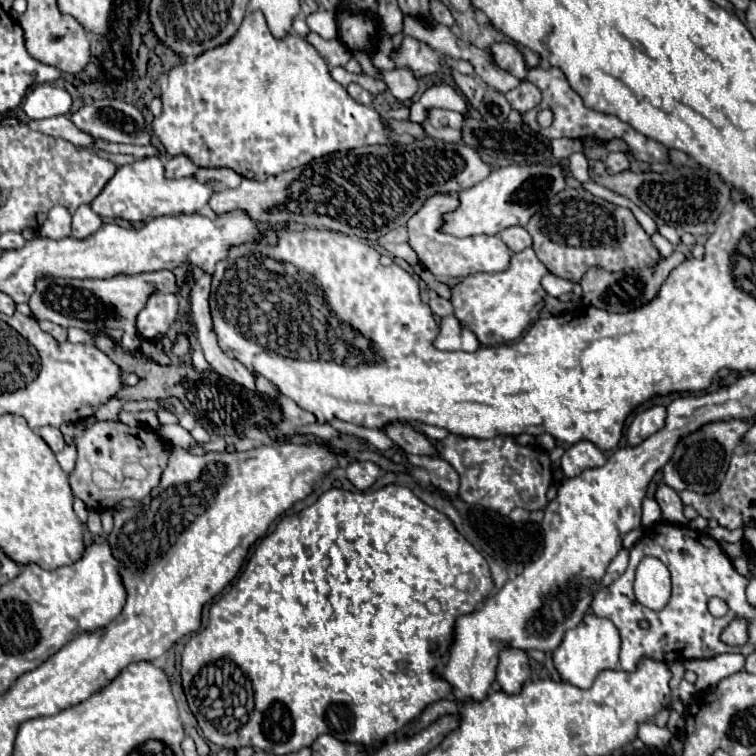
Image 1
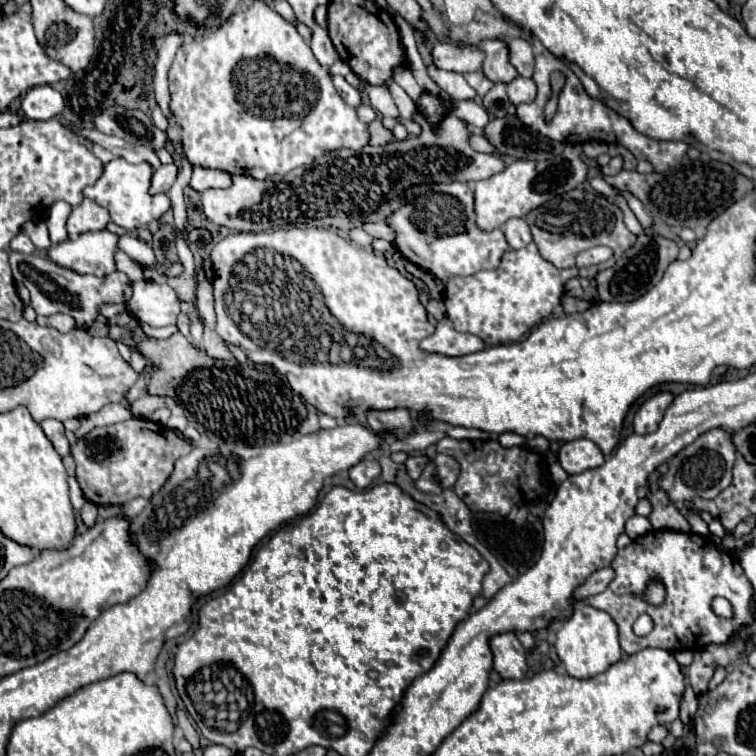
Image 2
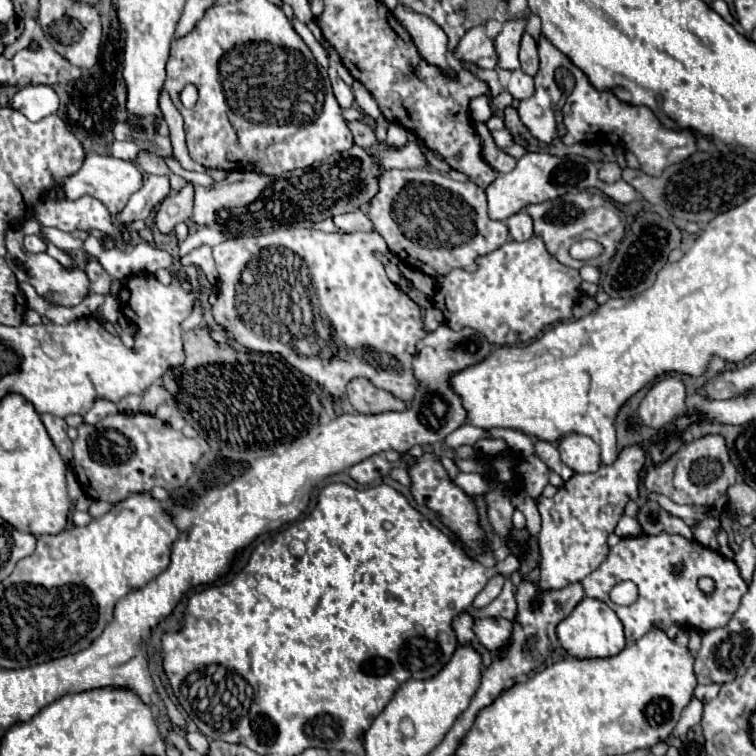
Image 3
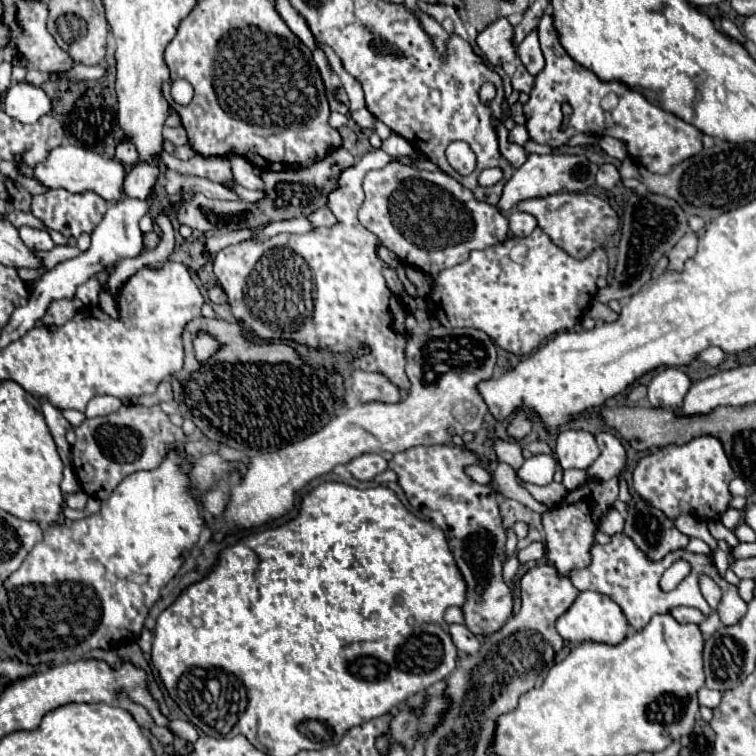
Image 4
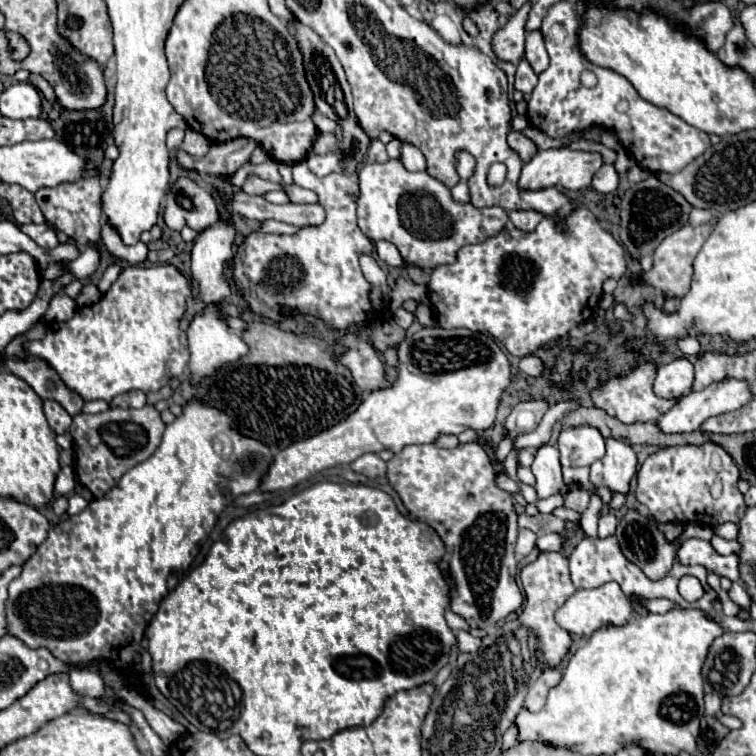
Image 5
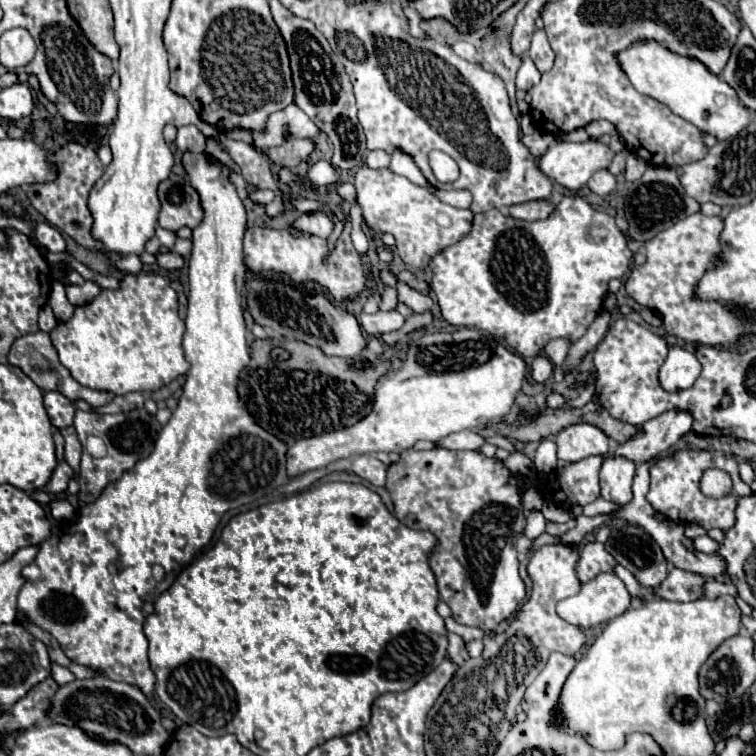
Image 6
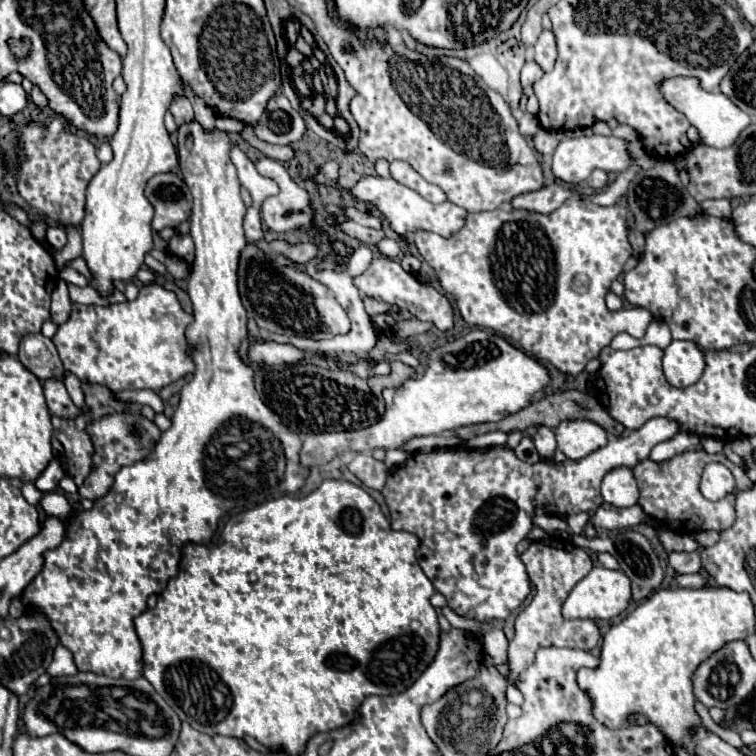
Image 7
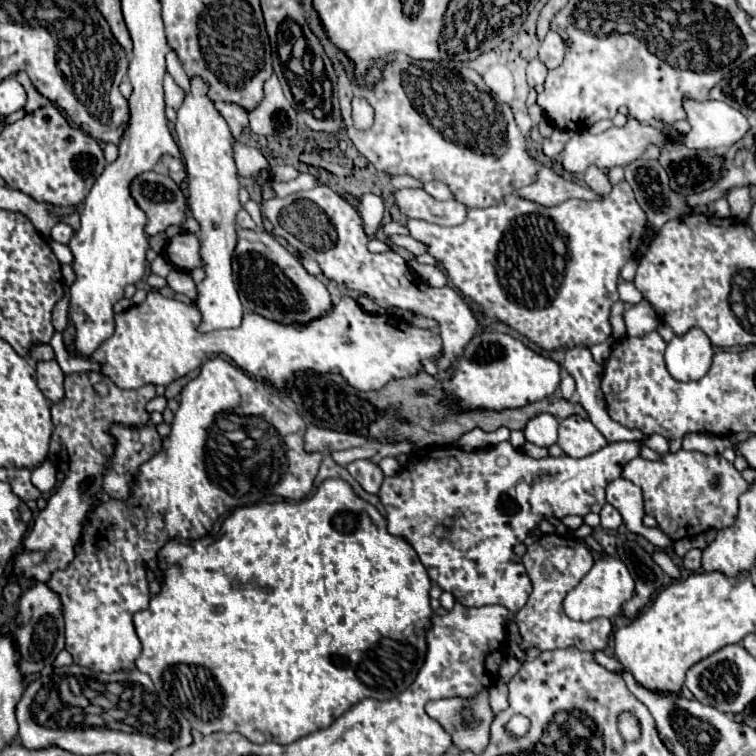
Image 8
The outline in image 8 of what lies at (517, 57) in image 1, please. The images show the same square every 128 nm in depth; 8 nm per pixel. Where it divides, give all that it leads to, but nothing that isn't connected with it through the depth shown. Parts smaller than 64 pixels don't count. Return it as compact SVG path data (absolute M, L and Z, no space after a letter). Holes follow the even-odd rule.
M548 32L546 38L542 40L540 44L540 50L538 50L538 56L540 60L546 64L546 68L558 68L564 60L564 40L556 34L556 32Z

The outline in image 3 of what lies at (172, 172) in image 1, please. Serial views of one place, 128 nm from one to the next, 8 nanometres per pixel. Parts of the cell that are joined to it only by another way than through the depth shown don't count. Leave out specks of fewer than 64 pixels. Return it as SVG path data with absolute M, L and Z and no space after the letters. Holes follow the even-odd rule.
M148 176L144 186L132 194L126 208L112 218L114 222L130 224L132 220L146 220L146 216L170 194L170 180L168 176Z

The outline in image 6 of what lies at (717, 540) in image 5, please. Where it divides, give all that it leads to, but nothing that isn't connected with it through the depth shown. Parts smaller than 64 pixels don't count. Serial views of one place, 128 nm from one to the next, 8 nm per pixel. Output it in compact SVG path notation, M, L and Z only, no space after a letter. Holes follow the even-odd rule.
M700 536L700 538L694 540L694 546L696 546L696 550L700 550L700 552L718 552L720 542L712 540L710 536Z

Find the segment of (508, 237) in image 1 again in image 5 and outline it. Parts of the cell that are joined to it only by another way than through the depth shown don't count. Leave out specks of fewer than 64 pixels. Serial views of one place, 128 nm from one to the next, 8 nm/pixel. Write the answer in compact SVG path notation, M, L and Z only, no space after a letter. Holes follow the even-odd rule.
M514 210L514 212L508 212L508 218L510 222L518 228L518 230L524 230L524 232L532 232L536 228L536 224L544 218L542 214L534 212L534 210Z

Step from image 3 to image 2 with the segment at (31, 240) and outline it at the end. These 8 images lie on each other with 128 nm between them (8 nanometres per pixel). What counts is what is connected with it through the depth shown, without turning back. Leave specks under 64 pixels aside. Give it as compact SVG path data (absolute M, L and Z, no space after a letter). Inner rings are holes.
M18 234L10 240L10 250L14 252L24 252L24 254L32 254L34 252L34 244L28 240L26 234Z

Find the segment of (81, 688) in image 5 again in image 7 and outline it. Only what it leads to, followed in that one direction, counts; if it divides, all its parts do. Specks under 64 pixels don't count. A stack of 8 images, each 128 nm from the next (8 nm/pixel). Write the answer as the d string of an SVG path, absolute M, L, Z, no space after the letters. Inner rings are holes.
M56 646L54 660L52 660L52 664L48 666L46 672L50 676L74 676L78 670L76 670L76 664L74 664L70 652L64 646Z

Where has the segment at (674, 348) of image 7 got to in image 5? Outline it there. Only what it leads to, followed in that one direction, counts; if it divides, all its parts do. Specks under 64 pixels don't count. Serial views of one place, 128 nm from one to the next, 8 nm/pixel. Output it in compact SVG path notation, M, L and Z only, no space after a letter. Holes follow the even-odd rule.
M676 358L658 368L654 394L660 398L680 398L692 390L694 366L686 358Z

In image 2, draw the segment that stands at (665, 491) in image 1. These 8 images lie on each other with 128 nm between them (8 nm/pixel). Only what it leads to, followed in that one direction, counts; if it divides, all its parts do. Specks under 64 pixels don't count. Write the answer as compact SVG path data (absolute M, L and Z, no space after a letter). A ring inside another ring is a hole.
M656 490L648 496L648 500L652 502L654 510L648 516L652 526L656 530L678 530L678 532L688 532L690 524L686 520L686 516L680 514L680 510L674 506L672 500L668 500L664 490Z

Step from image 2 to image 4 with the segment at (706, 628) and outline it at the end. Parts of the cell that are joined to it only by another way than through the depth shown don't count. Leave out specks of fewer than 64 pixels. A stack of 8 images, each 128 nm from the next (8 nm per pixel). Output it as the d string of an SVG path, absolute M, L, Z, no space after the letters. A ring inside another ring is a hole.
M614 534L612 536L612 542L606 544L606 546L600 546L596 544L592 548L592 564L588 568L576 568L570 572L570 582L582 592L582 590L594 590L594 592L600 592L600 594L606 594L608 598L612 598L620 610L624 612L628 624L634 628L634 630L640 630L644 628L644 624L648 624L648 620L656 614L668 614L672 608L676 606L692 606L692 608L698 608L704 616L710 616L710 606L708 602L704 600L704 596L700 594L700 588L698 588L698 576L700 574L708 574L720 588L722 588L722 600L718 604L718 616L722 620L722 624L736 624L738 620L746 614L747 604L742 600L740 594L738 594L738 588L728 584L716 570L714 562L712 562L712 556L710 554L694 554L694 552L688 552L688 550L676 550L676 552L668 552L668 556L664 556L664 560L658 560L658 562L646 562L644 564L644 552L640 552L640 548L636 548L636 544L632 544L632 540L628 540L628 536L624 534ZM678 558L684 558L692 564L692 572L688 578L684 578L678 588L674 588L672 592L662 592L660 590L660 578L664 574L664 570L676 562Z

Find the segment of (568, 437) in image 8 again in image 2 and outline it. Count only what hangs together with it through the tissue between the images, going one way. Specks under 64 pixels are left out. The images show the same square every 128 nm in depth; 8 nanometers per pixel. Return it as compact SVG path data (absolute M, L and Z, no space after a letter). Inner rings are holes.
M578 438L566 442L558 452L558 462L568 474L580 474L588 468L598 468L604 464L602 450L588 438Z

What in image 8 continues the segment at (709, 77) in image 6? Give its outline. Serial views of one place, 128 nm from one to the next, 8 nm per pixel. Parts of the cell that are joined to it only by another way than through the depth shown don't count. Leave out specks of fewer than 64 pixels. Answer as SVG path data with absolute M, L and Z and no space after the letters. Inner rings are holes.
M684 100L692 126L684 144L694 150L722 150L736 144L750 128L746 116L720 100Z

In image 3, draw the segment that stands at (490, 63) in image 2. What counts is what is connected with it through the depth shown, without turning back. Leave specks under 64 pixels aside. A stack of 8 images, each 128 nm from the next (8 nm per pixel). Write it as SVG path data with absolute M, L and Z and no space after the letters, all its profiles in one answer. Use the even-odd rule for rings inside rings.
M524 20L504 22L502 32L494 38L494 48L498 54L498 66L496 68L504 68L504 70L520 68L518 48L520 48L520 38L524 34L524 28L526 28Z

